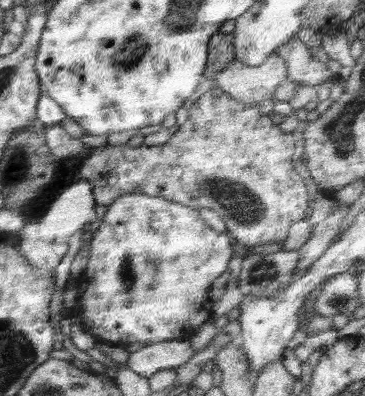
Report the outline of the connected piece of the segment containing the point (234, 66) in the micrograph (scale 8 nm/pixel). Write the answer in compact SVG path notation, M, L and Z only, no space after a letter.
M272 53L260 66L248 66L237 59L229 62L214 79L220 90L243 103L258 105L271 99L288 76L288 64Z

